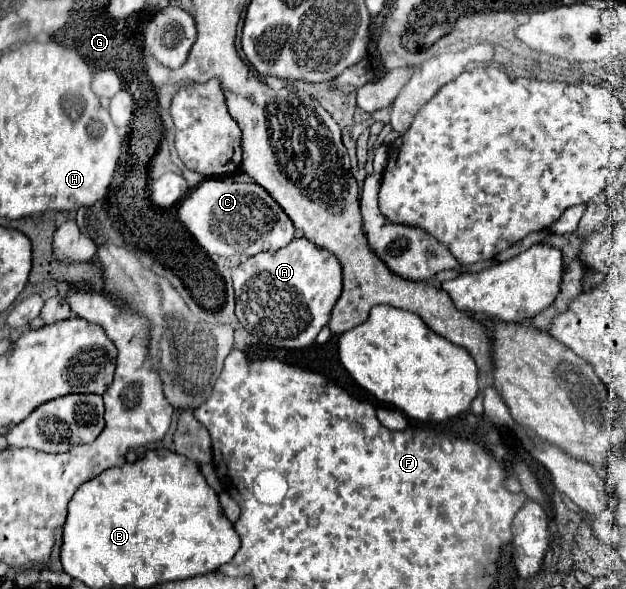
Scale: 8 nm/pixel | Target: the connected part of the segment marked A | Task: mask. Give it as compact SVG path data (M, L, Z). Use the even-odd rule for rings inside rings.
M306 238L292 240L278 252L260 252L242 262L234 272L236 316L260 342L280 348L308 348L328 324L336 298L342 294L342 268L338 258L320 250ZM278 298L278 308L274 306Z

